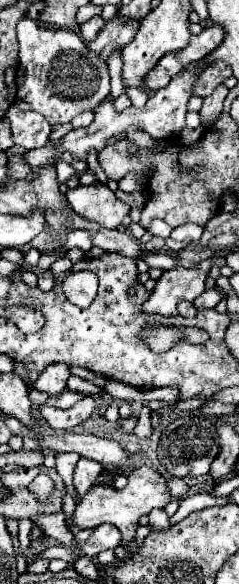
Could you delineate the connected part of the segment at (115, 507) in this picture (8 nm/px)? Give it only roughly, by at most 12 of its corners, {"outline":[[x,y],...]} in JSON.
{"outline":[[148,466],[128,474],[124,490],[92,486],[72,522],[98,528],[110,522],[122,542],[138,518],[166,508],[166,478]]}

